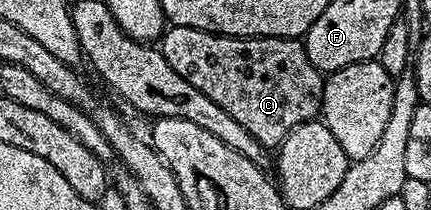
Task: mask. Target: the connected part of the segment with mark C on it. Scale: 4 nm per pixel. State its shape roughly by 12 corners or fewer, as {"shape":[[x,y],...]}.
{"shape":[[171,26],[163,57],[278,149],[323,106],[298,39]]}

